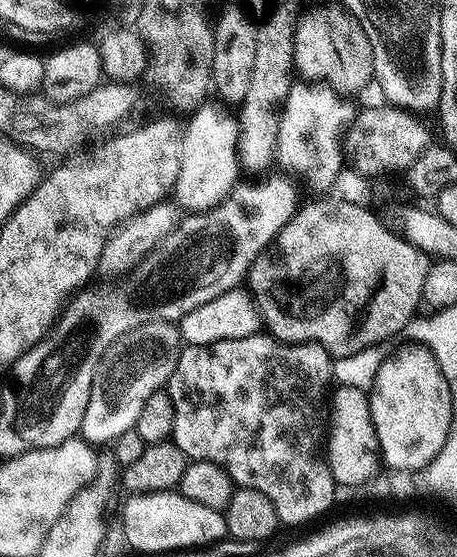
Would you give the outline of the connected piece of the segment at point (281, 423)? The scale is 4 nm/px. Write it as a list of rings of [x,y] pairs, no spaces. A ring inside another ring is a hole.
[[[265,332],[243,336],[239,340],[219,340],[210,346],[186,345],[175,364],[175,372],[167,383],[171,404],[175,404],[175,428],[171,441],[181,449],[186,459],[219,464],[233,477],[238,487],[246,486],[263,492],[263,496],[267,496],[267,500],[275,504],[278,523],[285,525],[286,522],[289,526],[301,526],[304,522],[327,513],[329,505],[334,505],[335,502],[337,483],[333,480],[327,457],[327,403],[330,401],[331,387],[335,382],[333,364],[334,359],[317,342],[280,342],[279,339]]]

